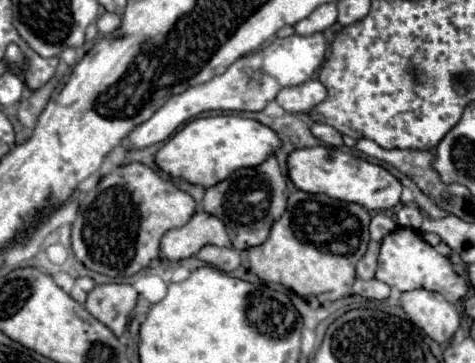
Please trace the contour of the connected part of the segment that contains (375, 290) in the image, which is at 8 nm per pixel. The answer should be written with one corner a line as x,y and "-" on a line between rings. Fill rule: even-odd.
357,278
355,284
353,284
353,288
351,288
351,292
357,294
357,296
363,296
363,298
385,300
385,298
389,298
391,288
389,288
385,282
377,280
377,278
371,278
371,280
361,280
361,278

